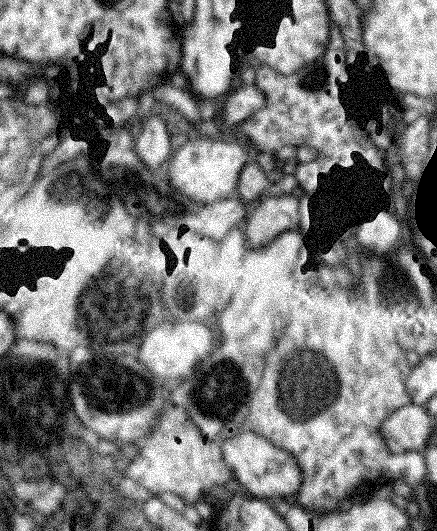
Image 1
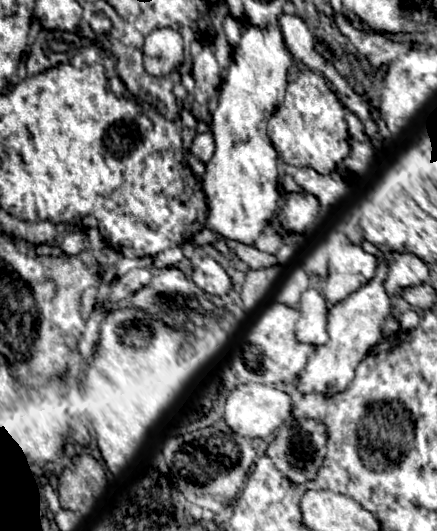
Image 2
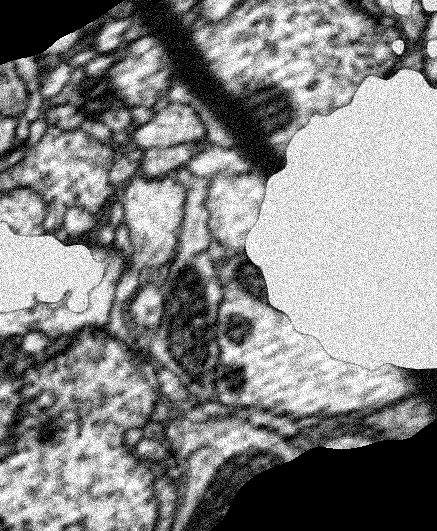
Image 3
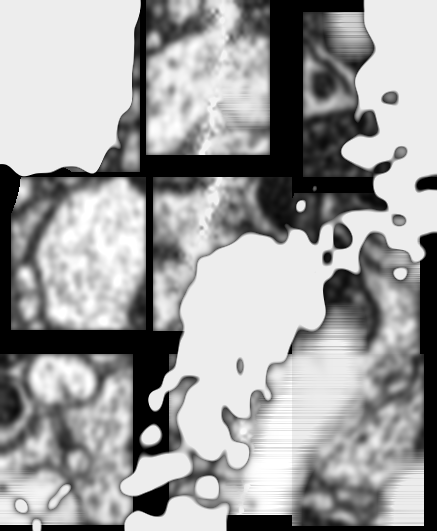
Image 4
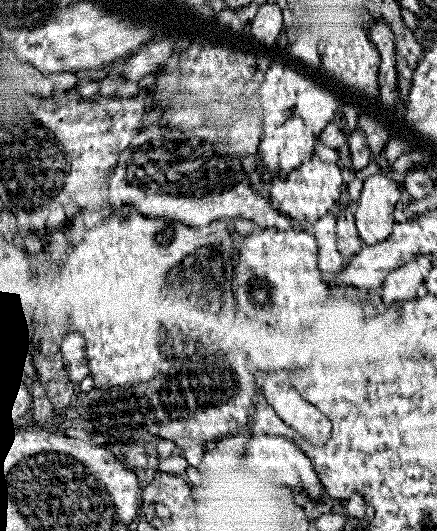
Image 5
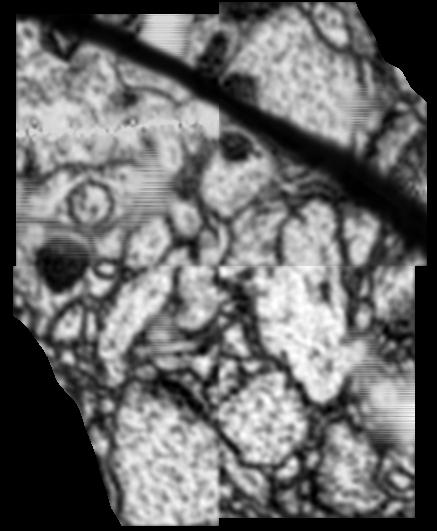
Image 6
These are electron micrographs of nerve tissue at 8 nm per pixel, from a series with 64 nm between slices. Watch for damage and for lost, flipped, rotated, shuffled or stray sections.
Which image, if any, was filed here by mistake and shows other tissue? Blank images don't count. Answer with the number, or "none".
none

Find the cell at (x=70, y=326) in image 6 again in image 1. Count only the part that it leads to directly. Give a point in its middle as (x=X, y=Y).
(x=378, y=233)

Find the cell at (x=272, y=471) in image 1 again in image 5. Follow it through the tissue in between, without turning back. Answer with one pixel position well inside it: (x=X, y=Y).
(x=275, y=461)

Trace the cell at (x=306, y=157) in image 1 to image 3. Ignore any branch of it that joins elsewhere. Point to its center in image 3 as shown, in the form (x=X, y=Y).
(x=119, y=118)

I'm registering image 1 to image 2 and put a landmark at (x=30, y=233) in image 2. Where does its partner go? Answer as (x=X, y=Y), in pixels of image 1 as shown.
(x=5, y=72)

